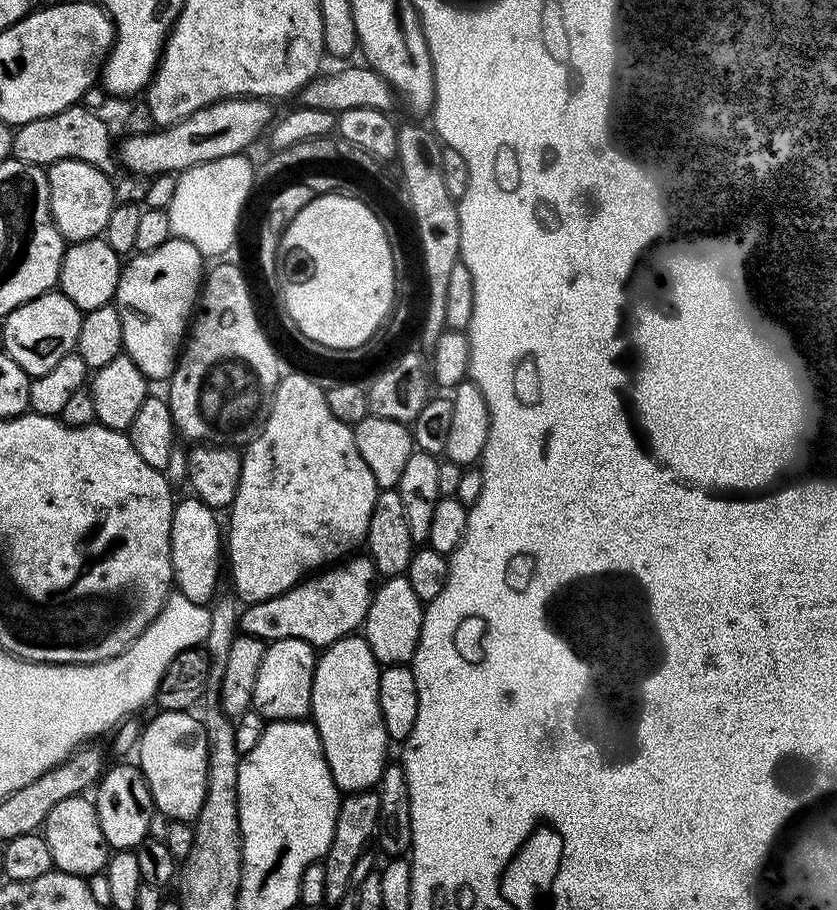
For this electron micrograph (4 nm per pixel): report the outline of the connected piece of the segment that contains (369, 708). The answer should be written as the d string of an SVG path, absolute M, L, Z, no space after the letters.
M360 634L343 636L329 648L323 649L316 662L310 716L316 725L316 733L320 736L324 747L324 757L328 763L330 774L334 778L337 789L344 794L363 792L379 785L380 778L390 760L388 757L388 747L390 747L388 731L382 722L382 714L378 706L378 682L381 671L380 661L374 658L370 646Z

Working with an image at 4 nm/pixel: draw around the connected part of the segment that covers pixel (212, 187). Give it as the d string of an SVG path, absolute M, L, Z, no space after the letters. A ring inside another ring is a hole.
M227 156L214 162L199 164L176 176L176 189L173 200L166 209L170 218L170 230L173 237L190 242L205 258L220 256L235 242L236 223L240 220L240 207L248 200L248 191L254 188L254 172L249 168L236 168L237 157Z

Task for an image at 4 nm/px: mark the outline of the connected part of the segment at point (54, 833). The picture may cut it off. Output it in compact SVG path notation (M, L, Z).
M83 795L71 796L54 805L48 817L44 819L42 835L50 846L53 865L59 871L89 878L105 871L110 849L104 842L95 803L91 799L84 799Z

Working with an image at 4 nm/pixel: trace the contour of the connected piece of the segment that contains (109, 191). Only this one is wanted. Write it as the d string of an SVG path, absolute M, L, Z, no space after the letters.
M63 160L47 165L48 189L50 190L50 210L56 229L64 235L65 241L94 240L103 233L106 222L110 222L110 214L117 206L113 181L109 173L100 172L94 166L77 160Z

